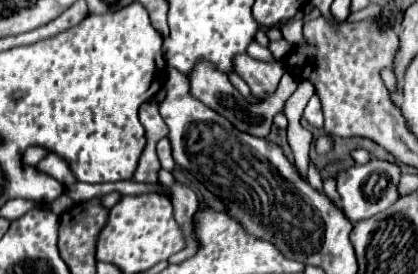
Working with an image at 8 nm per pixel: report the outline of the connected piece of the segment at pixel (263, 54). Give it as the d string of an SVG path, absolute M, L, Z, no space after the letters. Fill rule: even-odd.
M252 40L252 44L248 44L246 54L250 54L250 56L252 56L252 58L256 58L256 60L264 60L264 62L274 60L274 58L272 58L272 54L270 54L270 50L268 50L268 48L264 48L264 46L260 46L256 40Z

